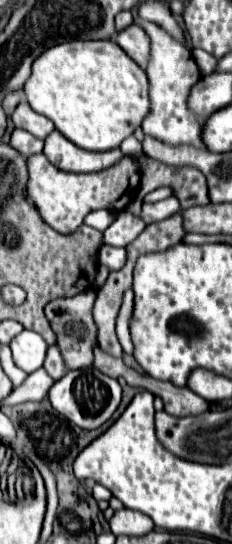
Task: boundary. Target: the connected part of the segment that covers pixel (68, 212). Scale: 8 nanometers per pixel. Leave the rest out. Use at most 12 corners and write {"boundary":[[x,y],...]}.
{"boundary":[[128,156],[96,174],[28,158],[28,198],[66,236],[94,210],[124,210],[140,184]]}

